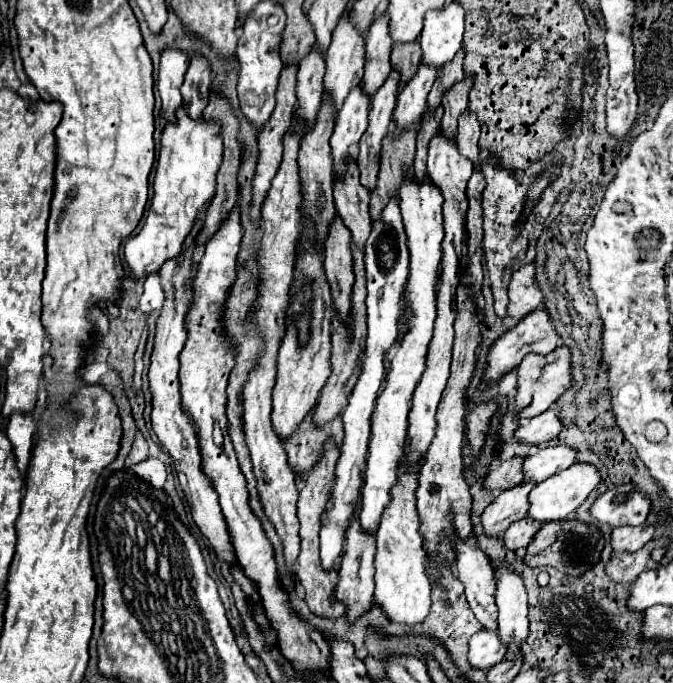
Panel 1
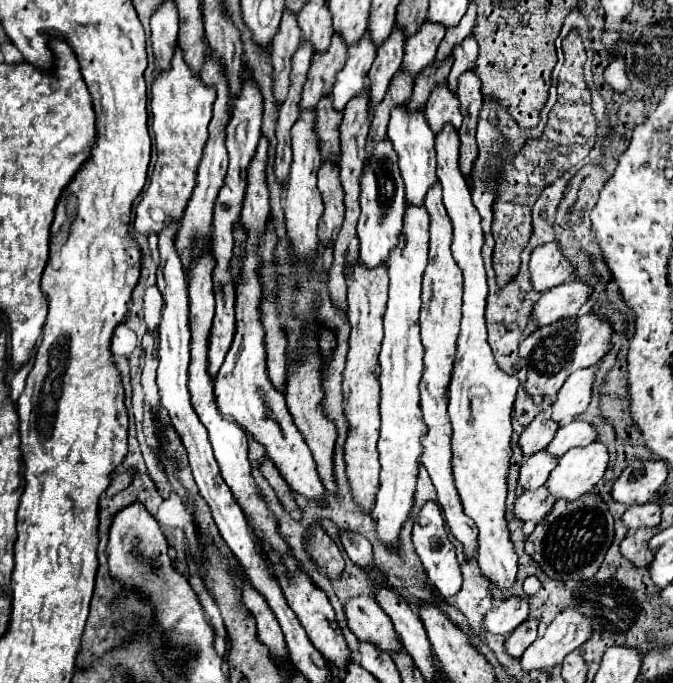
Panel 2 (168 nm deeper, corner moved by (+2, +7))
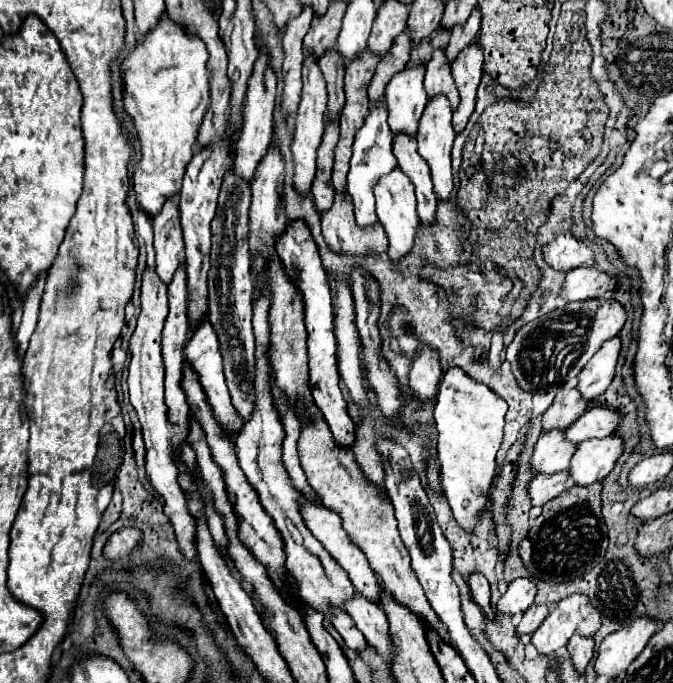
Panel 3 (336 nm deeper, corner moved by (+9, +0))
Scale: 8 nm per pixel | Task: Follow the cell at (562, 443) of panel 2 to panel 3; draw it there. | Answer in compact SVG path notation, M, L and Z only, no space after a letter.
M592 405L582 417L578 417L568 429L566 435L572 443L582 443L592 437L608 437L612 435L618 425L622 423L622 409L610 407L610 405Z

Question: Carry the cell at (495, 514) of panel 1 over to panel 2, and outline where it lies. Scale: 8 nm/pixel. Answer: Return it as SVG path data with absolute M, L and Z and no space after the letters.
M541 450L523 460L519 474L517 474L517 484L523 490L537 490L547 482L549 474L555 466L557 466L557 458L549 456L545 450Z

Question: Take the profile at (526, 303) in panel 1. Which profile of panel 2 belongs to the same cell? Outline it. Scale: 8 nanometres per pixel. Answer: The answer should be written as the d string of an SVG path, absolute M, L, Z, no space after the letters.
M555 242L533 248L529 260L531 286L535 292L547 292L553 286L559 286L569 280L573 268L563 260L559 246Z

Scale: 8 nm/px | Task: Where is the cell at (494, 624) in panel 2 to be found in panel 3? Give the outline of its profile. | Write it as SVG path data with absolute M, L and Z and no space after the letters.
M520 577L508 585L508 591L500 597L496 609L500 613L510 613L510 615L524 613L534 603L534 597L536 597L536 583L532 579Z

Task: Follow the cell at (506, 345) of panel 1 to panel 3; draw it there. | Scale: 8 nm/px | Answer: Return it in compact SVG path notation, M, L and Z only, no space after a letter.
M586 265L586 267L574 267L574 271L568 271L564 289L560 293L560 299L564 303L572 301L584 301L584 299L594 299L602 297L608 291L614 291L618 281L602 271L598 265Z

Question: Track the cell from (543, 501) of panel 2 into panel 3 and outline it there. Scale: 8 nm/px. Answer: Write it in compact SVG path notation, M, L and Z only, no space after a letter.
M556 471L554 475L536 475L530 483L530 497L532 505L540 507L548 503L550 499L558 497L562 491L566 491L570 479L570 471Z

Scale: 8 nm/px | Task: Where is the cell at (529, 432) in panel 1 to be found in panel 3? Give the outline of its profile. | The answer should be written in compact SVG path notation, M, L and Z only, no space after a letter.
M616 335L614 339L608 339L608 343L604 343L600 347L600 351L580 371L578 389L580 389L580 393L586 401L594 401L610 385L610 381L614 377L614 369L616 369L620 349L622 349L620 335Z

